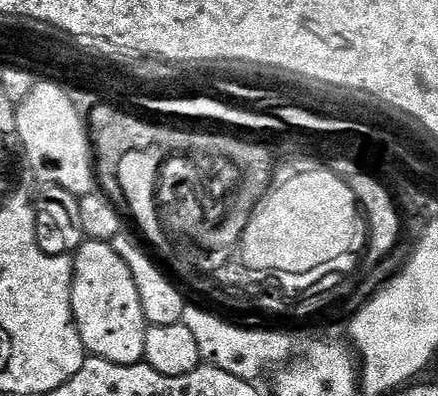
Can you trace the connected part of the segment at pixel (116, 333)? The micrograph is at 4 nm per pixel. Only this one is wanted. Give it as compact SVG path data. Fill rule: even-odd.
M84 240L73 253L75 270L71 276L71 306L81 343L92 357L109 359L118 365L138 365L143 361L148 323L133 283L129 263L109 241Z

